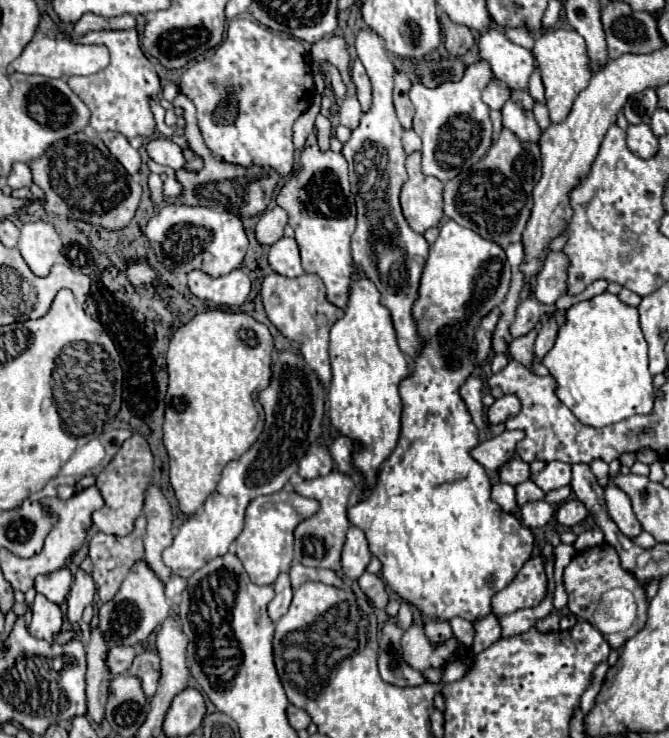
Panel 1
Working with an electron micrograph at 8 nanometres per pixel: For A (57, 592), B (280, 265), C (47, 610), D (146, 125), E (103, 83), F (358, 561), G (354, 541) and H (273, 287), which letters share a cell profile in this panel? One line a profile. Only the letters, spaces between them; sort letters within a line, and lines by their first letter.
A
B
C
D E
F G
H

